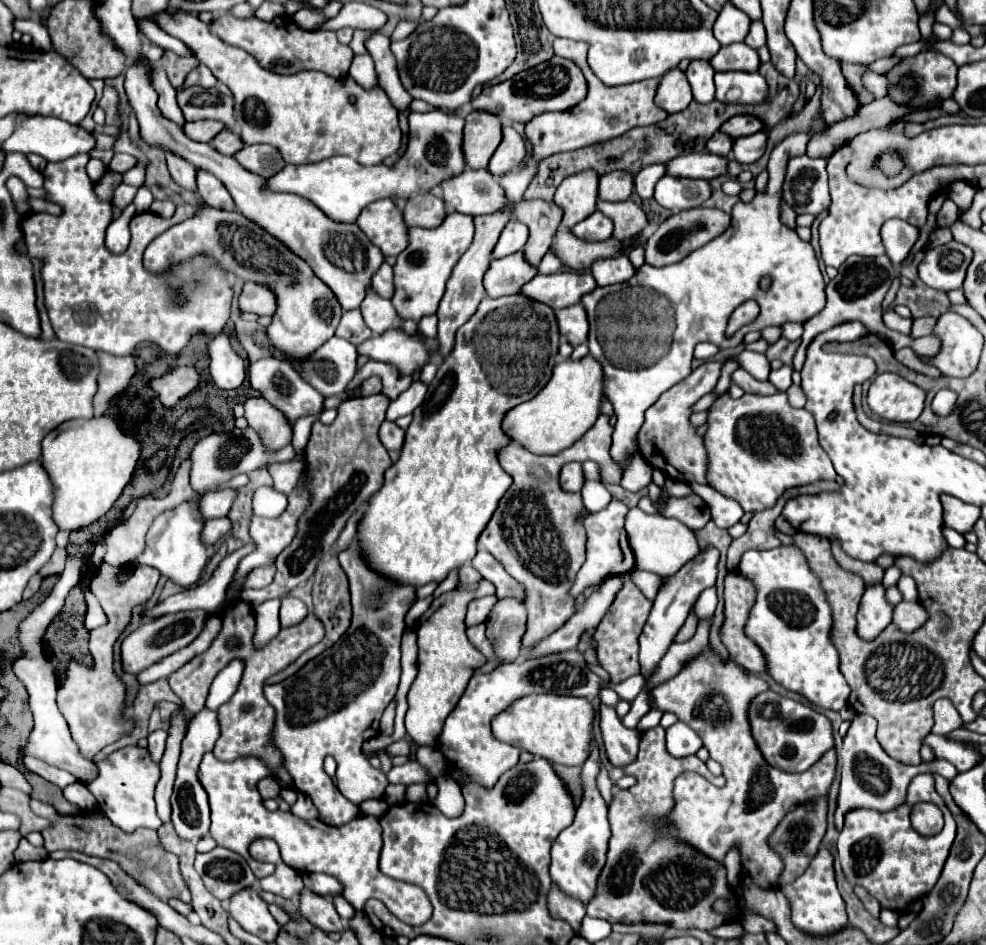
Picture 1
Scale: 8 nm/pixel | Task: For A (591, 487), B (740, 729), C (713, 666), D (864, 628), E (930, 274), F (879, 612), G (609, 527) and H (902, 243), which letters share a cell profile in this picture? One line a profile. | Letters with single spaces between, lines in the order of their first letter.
A
B C
D F
E
G
H

